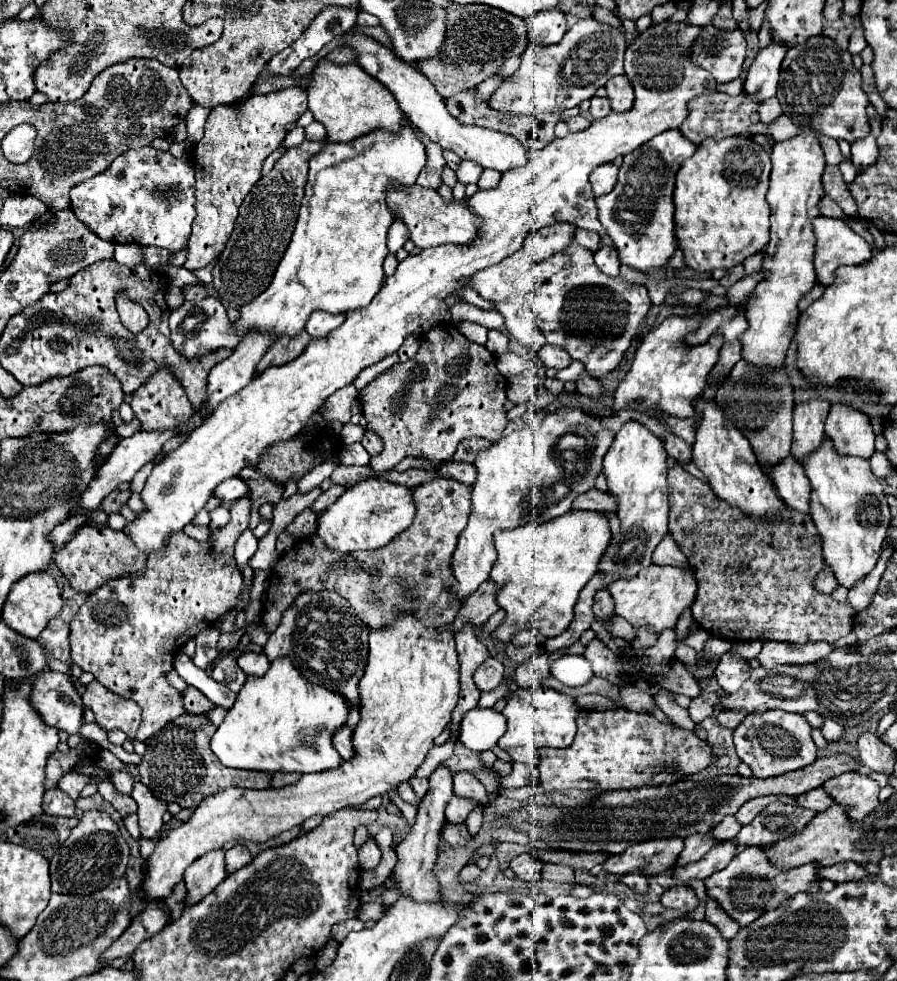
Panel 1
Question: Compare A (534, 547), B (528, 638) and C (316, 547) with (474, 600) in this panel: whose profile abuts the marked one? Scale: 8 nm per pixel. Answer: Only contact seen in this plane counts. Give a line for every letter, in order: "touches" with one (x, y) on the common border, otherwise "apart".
A: touches (497, 592)
B: apart
C: touches (455, 616)

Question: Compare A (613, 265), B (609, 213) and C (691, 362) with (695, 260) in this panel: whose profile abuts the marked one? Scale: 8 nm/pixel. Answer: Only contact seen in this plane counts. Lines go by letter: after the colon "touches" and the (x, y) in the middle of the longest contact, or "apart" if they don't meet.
A: apart
B: touches (672, 196)
C: apart

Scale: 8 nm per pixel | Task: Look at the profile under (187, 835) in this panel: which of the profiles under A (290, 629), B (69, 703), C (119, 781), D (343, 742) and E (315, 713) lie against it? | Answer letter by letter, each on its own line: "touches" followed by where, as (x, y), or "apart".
A: touches (365, 668)
B: apart
C: apart
D: touches (352, 745)
E: touches (323, 771)

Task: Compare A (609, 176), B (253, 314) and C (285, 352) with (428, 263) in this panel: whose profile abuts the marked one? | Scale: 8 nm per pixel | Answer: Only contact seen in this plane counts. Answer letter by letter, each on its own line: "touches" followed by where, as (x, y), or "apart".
A: touches (591, 172)
B: touches (369, 303)
C: touches (288, 362)

